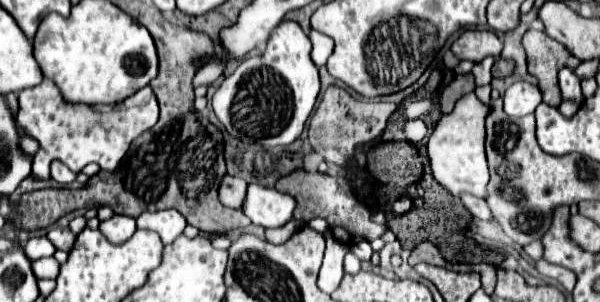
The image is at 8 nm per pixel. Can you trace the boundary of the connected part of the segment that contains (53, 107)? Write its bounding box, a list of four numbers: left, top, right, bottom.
[18,78,158,178]

